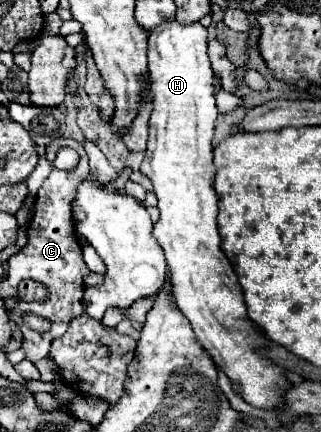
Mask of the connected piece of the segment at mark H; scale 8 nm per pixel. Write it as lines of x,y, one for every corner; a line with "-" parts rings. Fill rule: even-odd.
177,18
161,22
149,32
149,78
151,78
151,130
147,142
147,156
141,164
141,172
153,182
155,196
159,198
161,218
153,228
153,238
163,248
167,262
167,278
171,282
171,294
179,310
191,322
195,336
201,340
207,354
217,366
229,376
229,380
241,384
241,396
255,408
275,406
271,398
271,386
287,386
283,378
283,368
275,366
271,360
263,358
257,348
265,346
259,338
255,324
247,318
247,306
243,304
243,290
237,282
231,262
221,250
221,238
217,234
217,194
213,190
213,128
217,118
217,106
213,96
213,70
207,58
207,28
201,22
181,24

